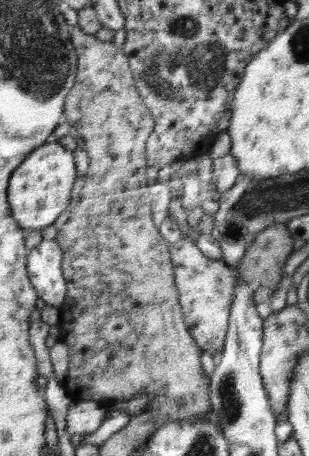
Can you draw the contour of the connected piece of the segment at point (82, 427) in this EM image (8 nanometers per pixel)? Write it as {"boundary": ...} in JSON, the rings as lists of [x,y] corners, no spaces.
{"boundary":[[[93,400],[71,404],[65,423],[71,436],[95,432],[109,414],[109,408]]]}

